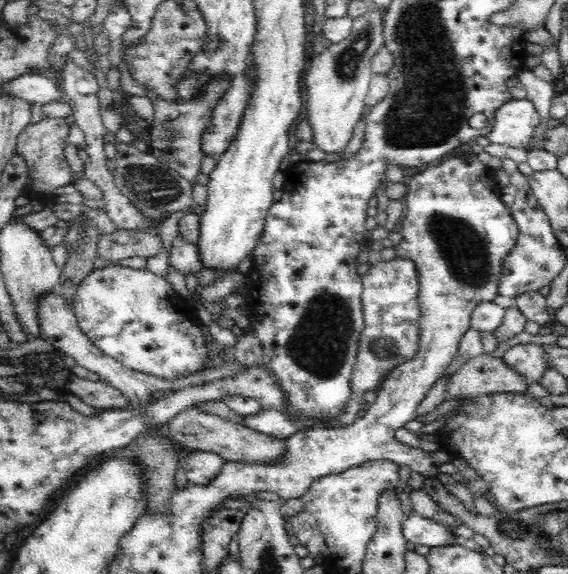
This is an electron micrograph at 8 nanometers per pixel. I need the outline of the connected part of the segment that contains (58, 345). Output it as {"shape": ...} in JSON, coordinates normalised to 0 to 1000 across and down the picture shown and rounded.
{"shape":[[[93,507],[81,512],[72,523],[69,538],[63,540],[69,587],[83,594],[99,611],[123,618],[136,631],[136,636],[174,652],[181,664],[192,667],[213,681],[222,693],[227,693],[227,711],[246,714],[268,700],[266,685],[276,679],[320,679],[335,672],[357,671],[361,666],[359,650],[343,650],[324,659],[303,662],[283,660],[280,655],[257,653],[245,646],[220,639],[210,629],[185,618],[173,605],[167,605],[160,592],[139,570],[134,549],[104,509]]]}

